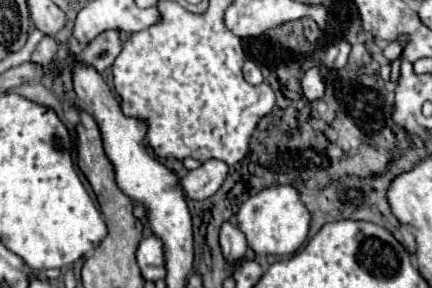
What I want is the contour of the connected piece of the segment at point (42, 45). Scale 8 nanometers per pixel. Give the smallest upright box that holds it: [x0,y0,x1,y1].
[32,35,58,63]

